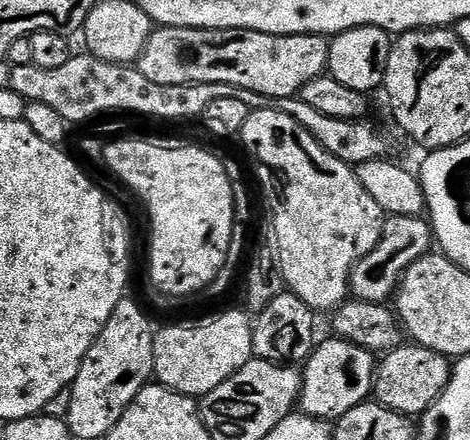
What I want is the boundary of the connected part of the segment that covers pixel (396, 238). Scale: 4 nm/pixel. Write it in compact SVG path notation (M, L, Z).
M402 215L386 218L379 245L375 245L375 249L371 249L367 257L363 257L353 266L353 272L349 278L352 298L362 299L368 303L388 304L394 298L397 285L401 281L401 276L405 274L405 270L415 265L415 261L419 261L424 255L430 254L433 242L430 224L424 218Z

